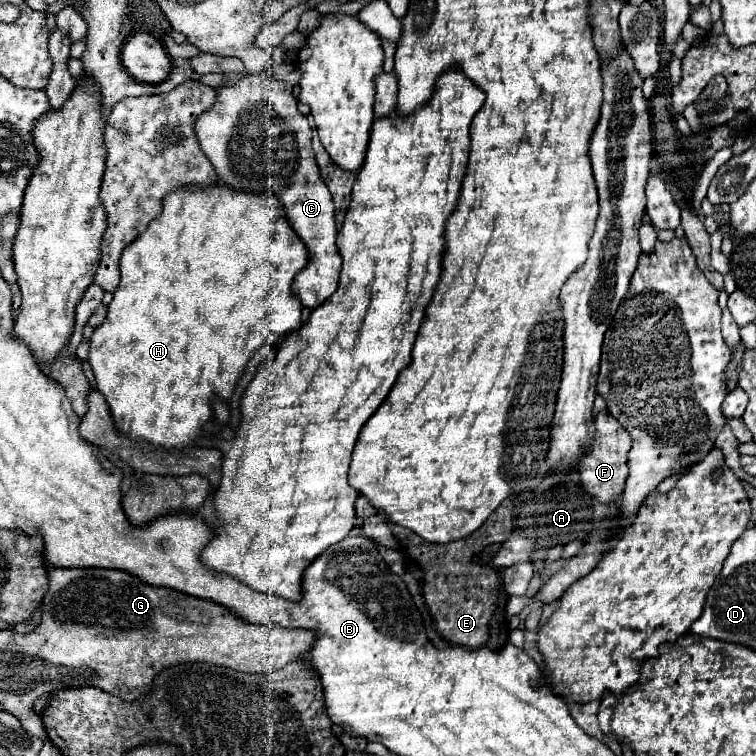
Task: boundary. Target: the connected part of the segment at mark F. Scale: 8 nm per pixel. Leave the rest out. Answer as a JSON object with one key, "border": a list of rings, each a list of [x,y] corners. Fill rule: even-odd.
{"border":[[[606,411],[596,415],[594,423],[596,423],[594,445],[586,455],[582,455],[582,459],[578,463],[580,481],[582,481],[584,489],[592,497],[596,497],[600,503],[612,503],[622,495],[624,483],[626,483],[626,477],[628,477],[626,455],[630,451],[630,435],[628,435],[628,431],[624,431],[624,427],[612,415],[606,415]]]}

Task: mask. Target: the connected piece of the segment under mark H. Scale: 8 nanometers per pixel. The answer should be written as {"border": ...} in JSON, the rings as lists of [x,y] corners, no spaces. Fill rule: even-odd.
{"border":[[[216,185],[212,187],[212,191],[174,191],[172,195],[166,195],[164,211],[146,227],[144,235],[134,239],[122,251],[122,259],[120,259],[122,281],[114,291],[112,303],[108,305],[106,321],[94,329],[94,335],[90,339],[88,363],[92,365],[98,391],[106,397],[116,431],[128,435],[128,439],[132,441],[148,441],[150,445],[162,447],[164,451],[194,447],[202,427],[212,419],[212,411],[214,411],[212,399],[218,397],[224,403],[228,403],[236,389],[236,383],[244,375],[248,359],[251,359],[263,345],[273,347],[284,335],[296,333],[302,327],[302,319],[300,319],[302,303],[298,295],[292,291],[292,281],[296,273],[306,267],[306,263],[308,263],[308,251],[304,243],[298,239],[298,235],[292,231],[292,227],[288,225],[280,201],[274,197],[232,191],[224,185]]]}

